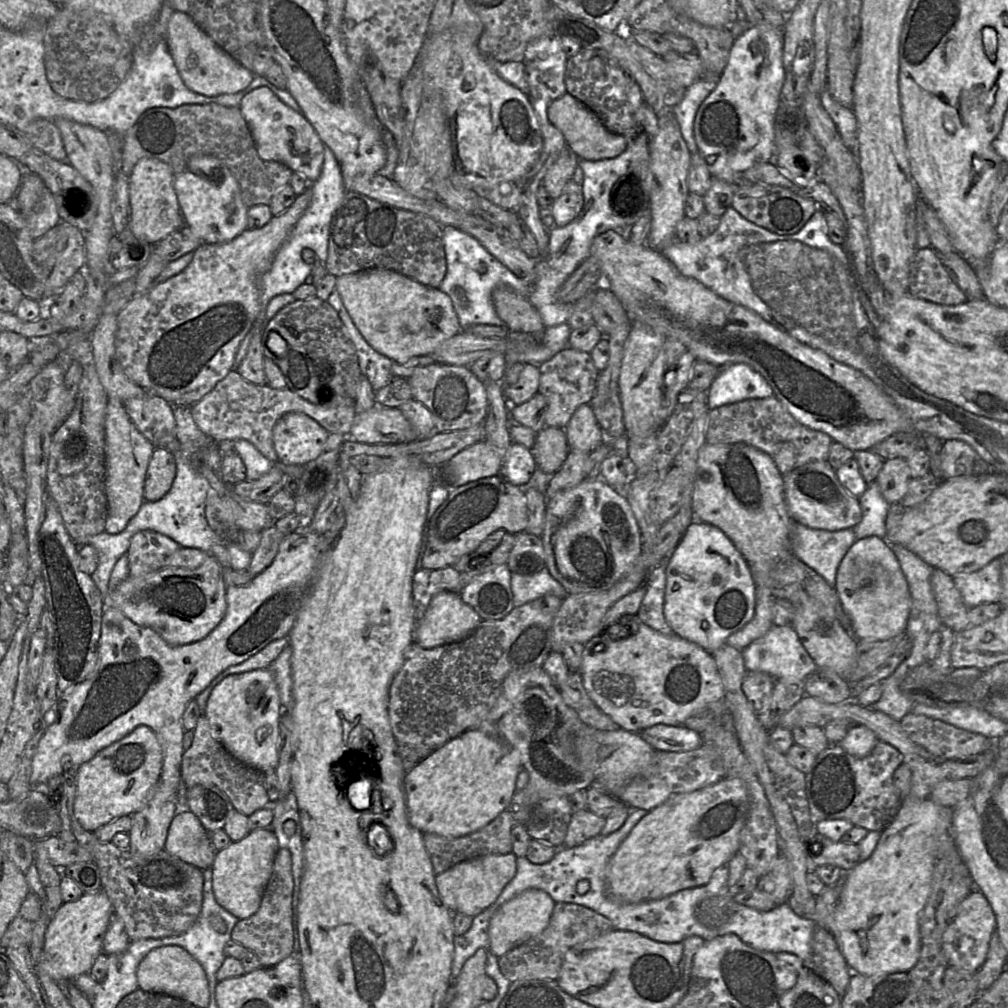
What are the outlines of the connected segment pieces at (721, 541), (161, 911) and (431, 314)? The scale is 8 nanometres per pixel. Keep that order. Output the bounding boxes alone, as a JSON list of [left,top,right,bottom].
[[663,522,755,653],[46,773,203,941],[336,268,461,363]]

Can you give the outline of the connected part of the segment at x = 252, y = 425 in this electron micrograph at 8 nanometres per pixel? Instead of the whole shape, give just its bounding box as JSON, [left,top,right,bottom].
[191,368,355,463]

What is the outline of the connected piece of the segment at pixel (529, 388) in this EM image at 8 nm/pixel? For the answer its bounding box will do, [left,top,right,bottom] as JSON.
[503,364,540,406]

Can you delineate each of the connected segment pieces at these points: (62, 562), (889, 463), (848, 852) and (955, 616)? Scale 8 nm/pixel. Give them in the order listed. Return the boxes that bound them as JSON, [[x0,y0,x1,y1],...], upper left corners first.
[[38,497,107,697],[875,458,910,504],[807,832,861,872],[930,568,1002,633]]

